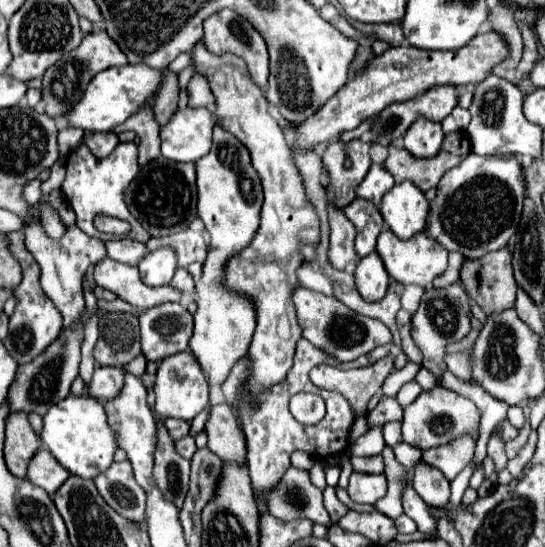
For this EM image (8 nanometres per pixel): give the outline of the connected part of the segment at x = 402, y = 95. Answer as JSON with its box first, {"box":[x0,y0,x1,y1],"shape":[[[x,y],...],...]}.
{"box":[291,32,507,150],"shape":[[[483,32],[471,38],[463,48],[455,52],[435,52],[435,50],[419,50],[413,46],[387,48],[381,56],[375,56],[371,64],[367,64],[367,72],[363,76],[349,78],[349,82],[309,120],[301,126],[291,126],[295,132],[295,146],[299,150],[315,148],[317,144],[329,144],[341,132],[357,128],[363,120],[379,114],[383,108],[411,100],[425,90],[439,84],[465,86],[471,82],[481,82],[489,76],[491,68],[499,64],[507,56],[507,44],[497,32]]]}

